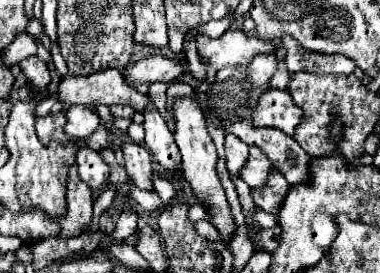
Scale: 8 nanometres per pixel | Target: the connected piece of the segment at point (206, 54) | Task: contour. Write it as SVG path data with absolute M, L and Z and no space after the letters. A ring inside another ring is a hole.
M227 30L219 38L209 38L205 34L199 34L195 42L197 42L197 50L203 64L213 70L247 64L253 56L263 52L273 52L277 48L261 38L247 36L241 30Z

